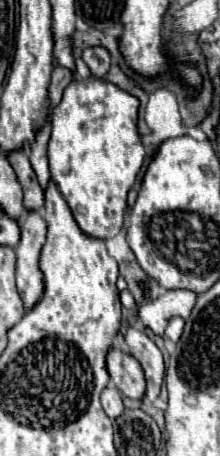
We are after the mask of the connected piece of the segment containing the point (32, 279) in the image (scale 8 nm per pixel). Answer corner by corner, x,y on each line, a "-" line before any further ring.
28,210
20,222
20,232
20,242
16,246
16,286
26,308
32,308
44,290
38,258
46,240
46,222
36,210

